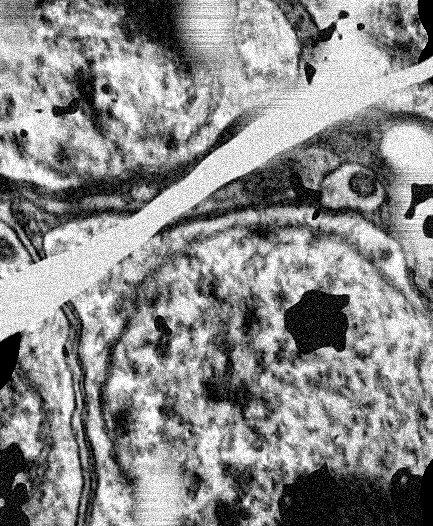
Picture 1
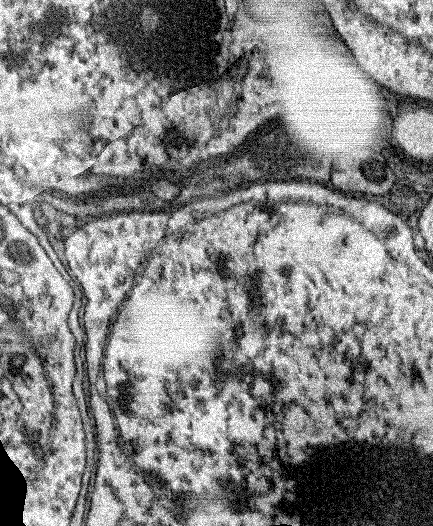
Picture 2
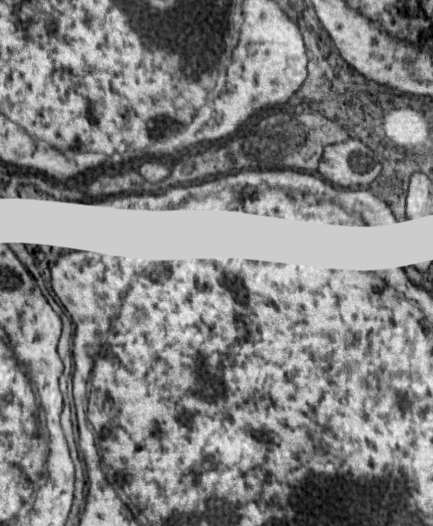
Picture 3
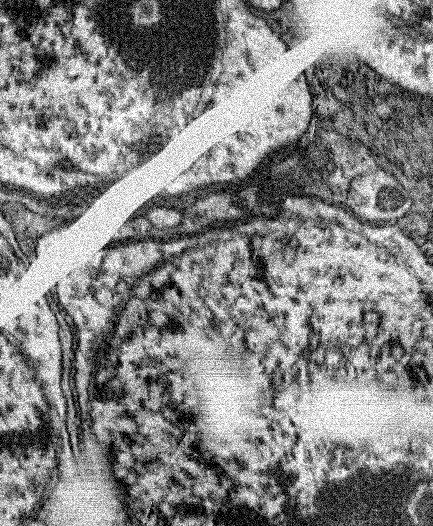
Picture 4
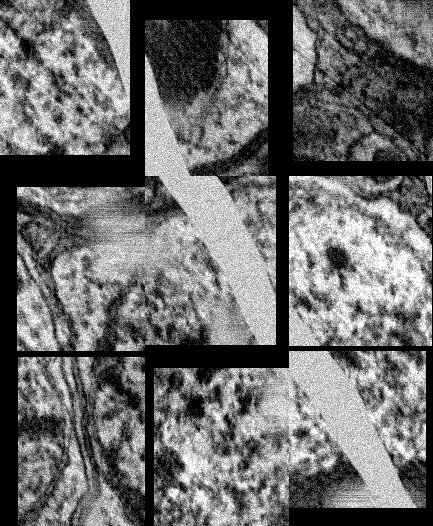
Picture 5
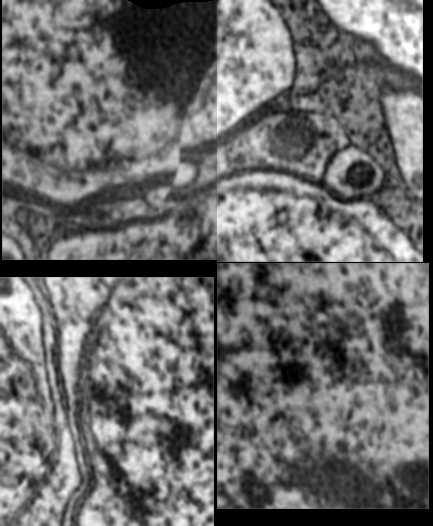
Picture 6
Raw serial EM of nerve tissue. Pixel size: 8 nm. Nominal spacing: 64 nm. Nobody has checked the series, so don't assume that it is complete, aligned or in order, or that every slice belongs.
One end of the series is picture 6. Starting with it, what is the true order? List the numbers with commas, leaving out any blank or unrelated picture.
6, 5, 4, 3, 2, 1

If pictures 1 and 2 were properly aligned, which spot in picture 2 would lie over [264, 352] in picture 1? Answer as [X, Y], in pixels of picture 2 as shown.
[269, 327]

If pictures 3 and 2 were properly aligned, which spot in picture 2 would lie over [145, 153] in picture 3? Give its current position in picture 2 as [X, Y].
[160, 168]

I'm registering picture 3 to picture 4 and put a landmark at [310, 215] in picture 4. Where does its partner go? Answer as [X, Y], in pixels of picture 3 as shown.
[286, 185]

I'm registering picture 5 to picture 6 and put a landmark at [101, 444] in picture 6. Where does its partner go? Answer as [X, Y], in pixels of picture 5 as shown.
[104, 454]

